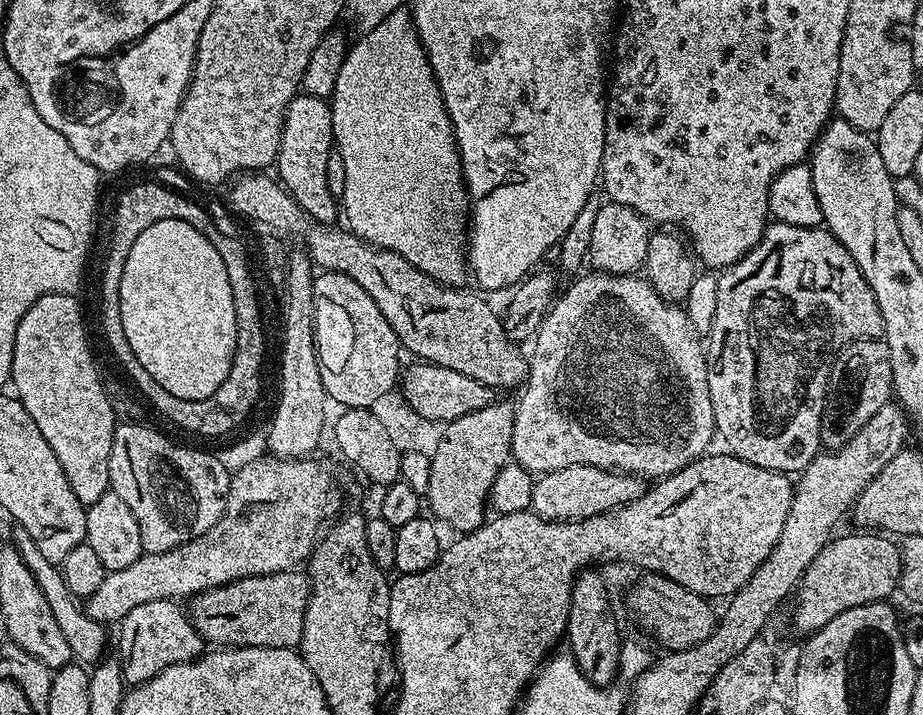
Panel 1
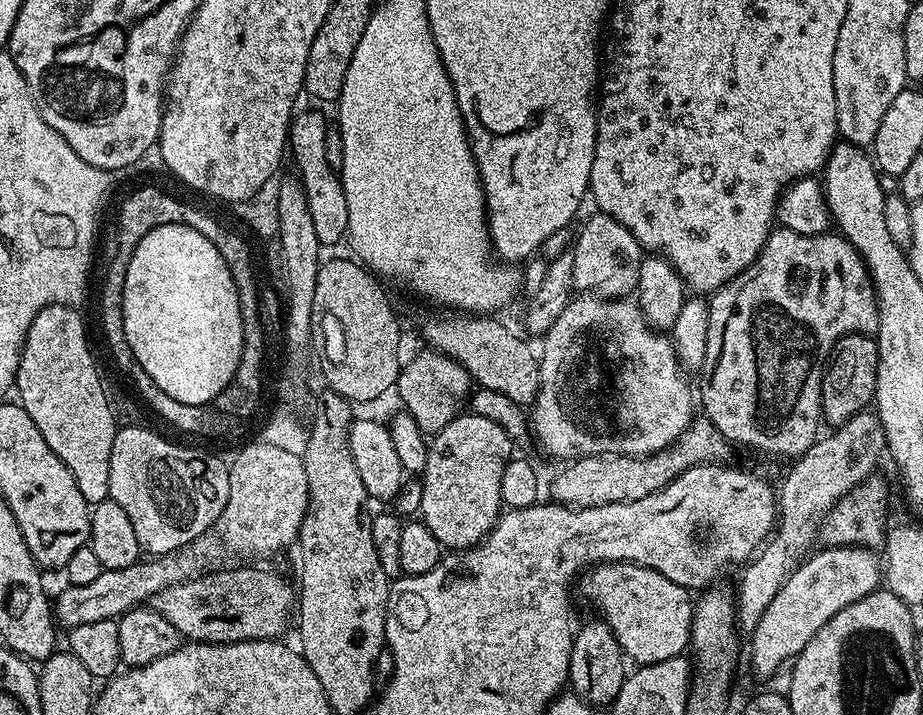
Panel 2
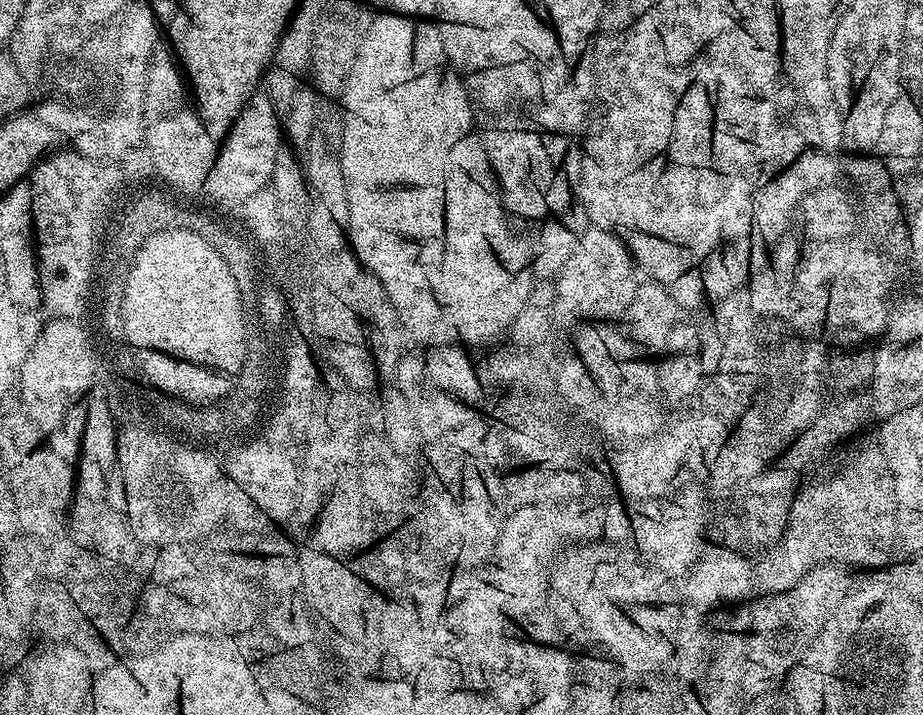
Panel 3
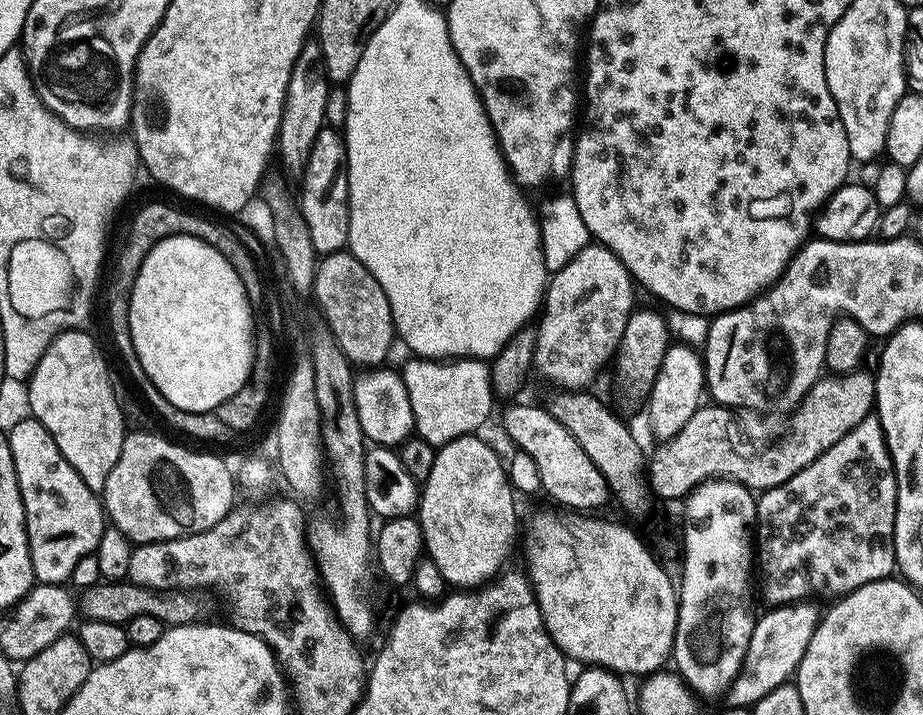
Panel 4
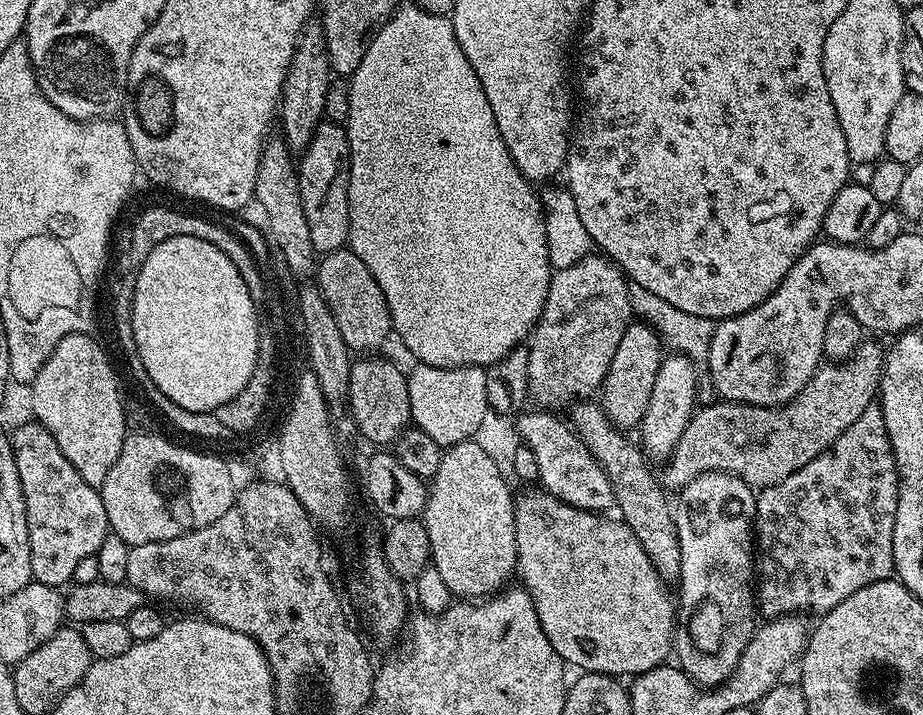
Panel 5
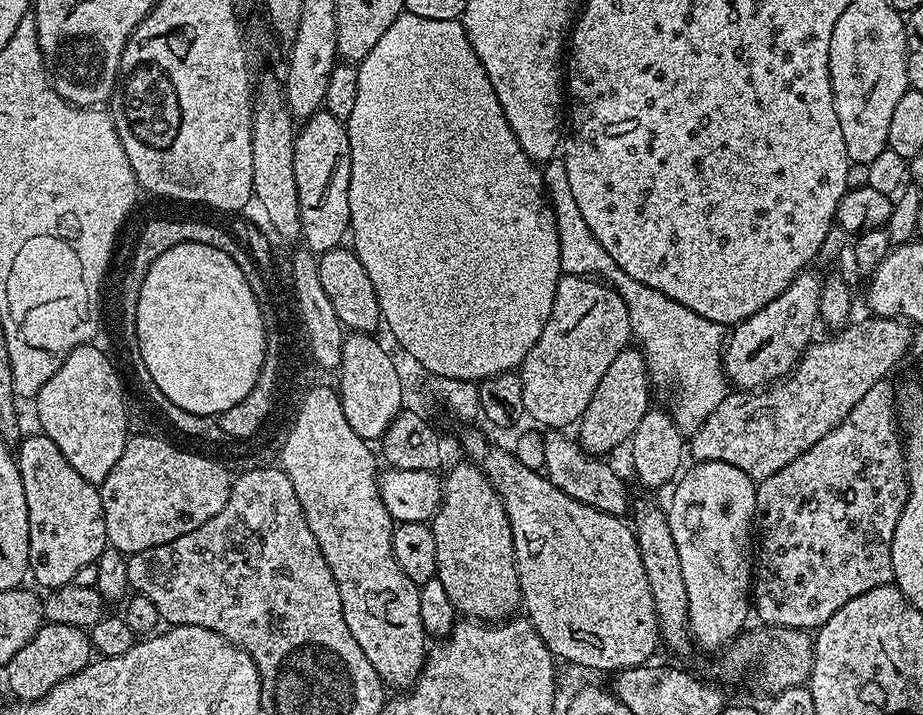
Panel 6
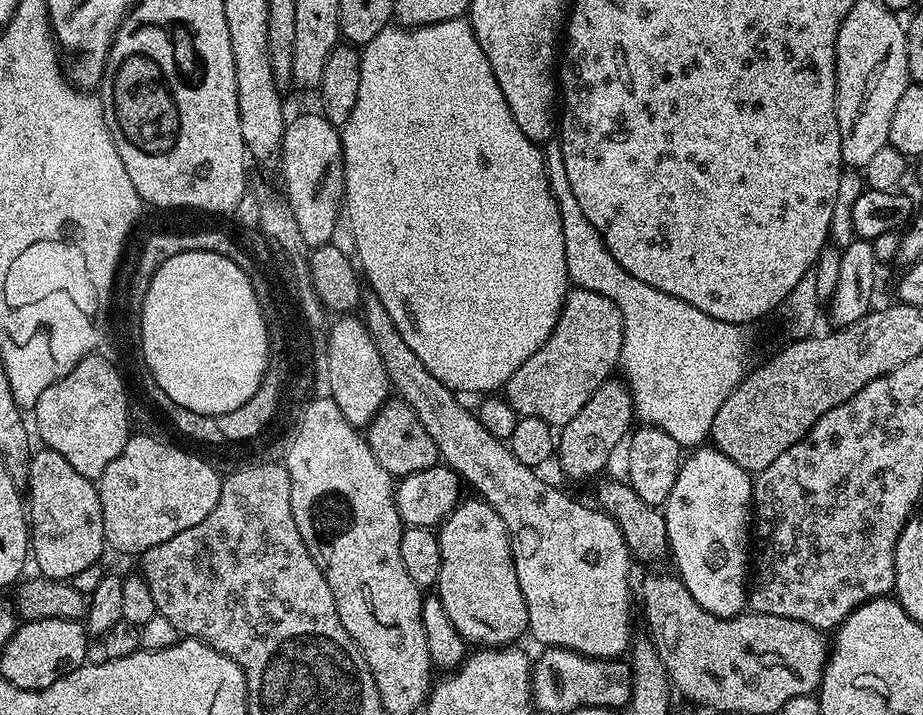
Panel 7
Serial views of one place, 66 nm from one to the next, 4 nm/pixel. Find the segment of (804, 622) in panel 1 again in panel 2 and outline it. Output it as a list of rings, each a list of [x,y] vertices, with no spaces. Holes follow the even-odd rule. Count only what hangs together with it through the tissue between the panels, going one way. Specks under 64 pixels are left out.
[[[824,546],[821,549],[797,563],[751,633],[752,664],[760,676],[772,676],[784,663],[795,661],[810,638],[814,638],[838,610],[846,610],[846,606],[881,587],[882,560],[873,549],[851,546]]]

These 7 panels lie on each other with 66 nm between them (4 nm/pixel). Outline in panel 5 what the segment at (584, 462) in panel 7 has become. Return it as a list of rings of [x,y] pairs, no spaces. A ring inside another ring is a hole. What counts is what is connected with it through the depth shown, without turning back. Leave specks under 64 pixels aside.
[[[643,322],[629,324],[626,334],[622,334],[622,342],[618,342],[618,350],[614,350],[610,370],[598,392],[604,413],[617,428],[635,429],[642,422],[646,406],[650,406],[650,394],[654,390],[654,378],[658,378],[661,359],[662,341],[656,331]]]

